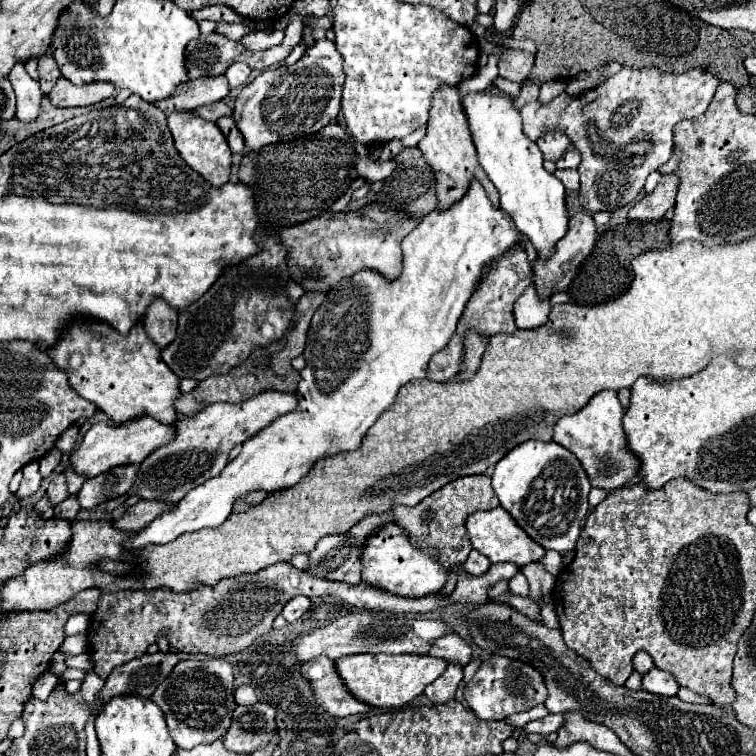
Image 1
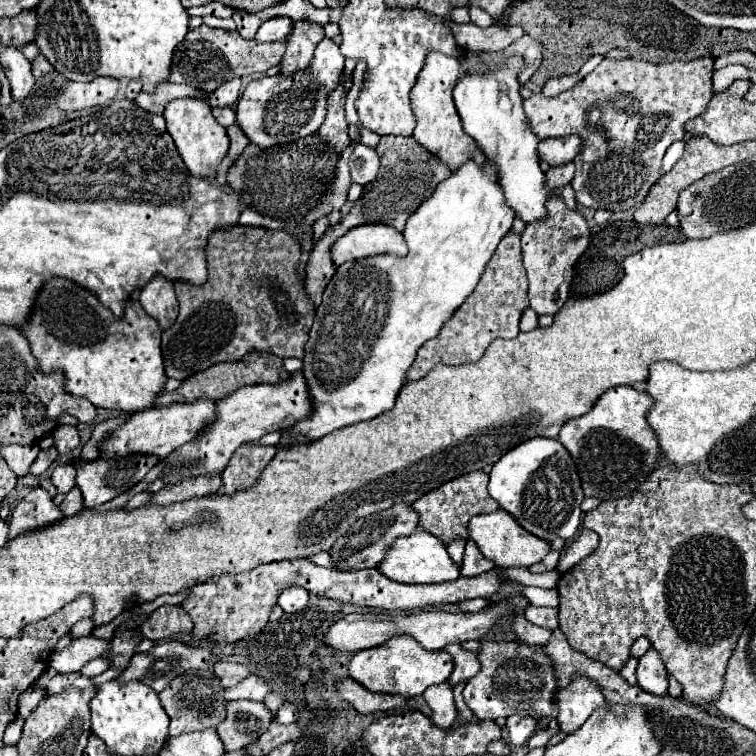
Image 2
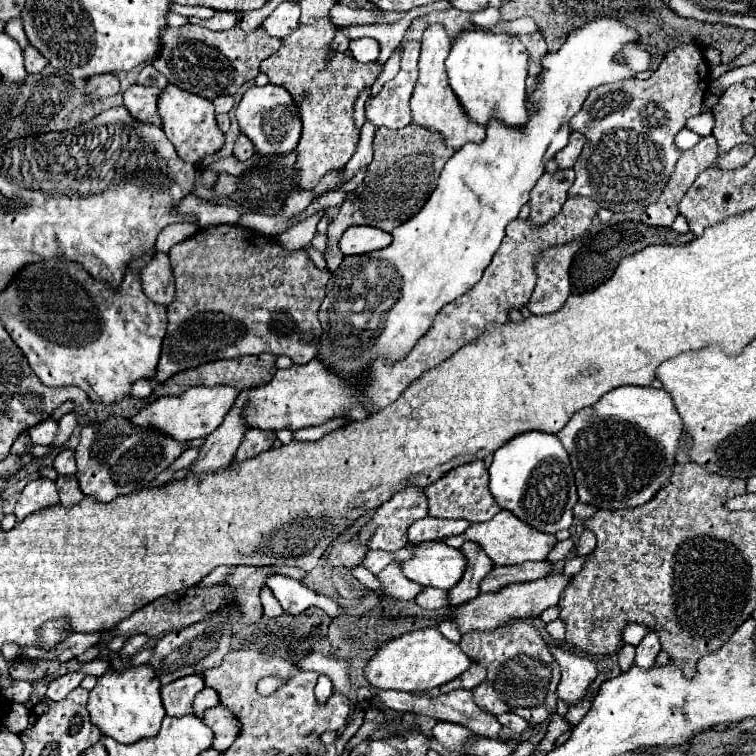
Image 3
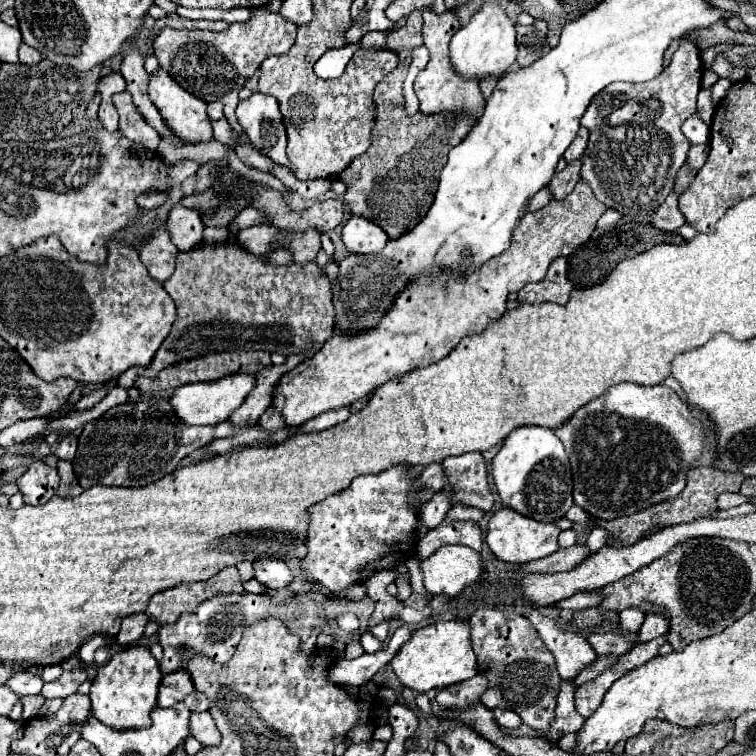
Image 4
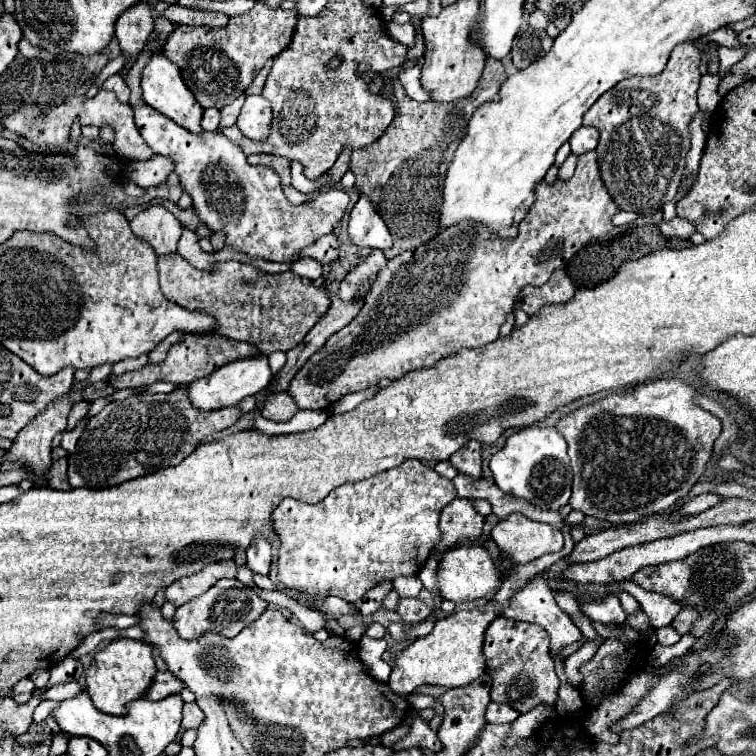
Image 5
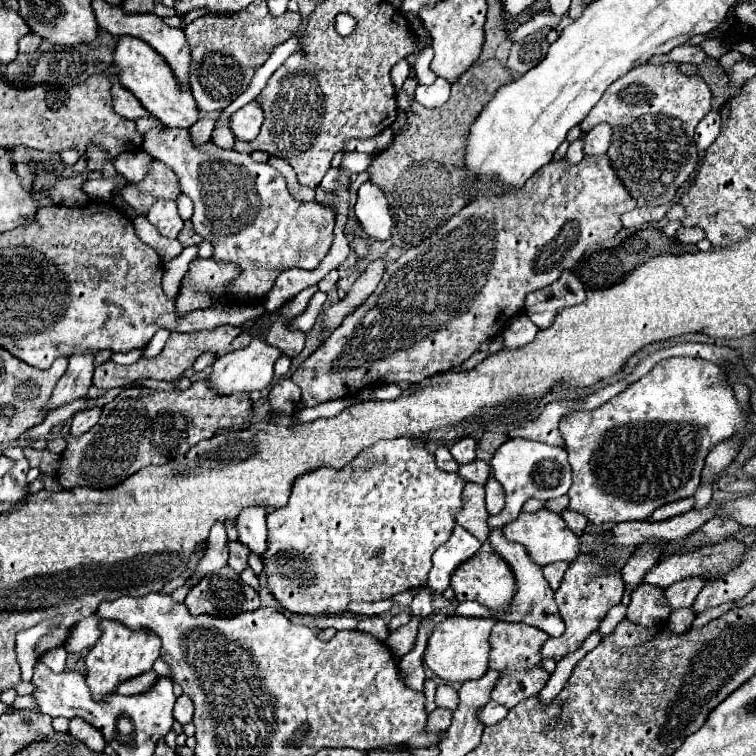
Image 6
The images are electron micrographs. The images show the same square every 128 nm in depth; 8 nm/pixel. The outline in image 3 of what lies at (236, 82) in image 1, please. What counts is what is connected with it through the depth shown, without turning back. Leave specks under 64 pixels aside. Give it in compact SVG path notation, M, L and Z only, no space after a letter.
M218 96L214 102L214 108L216 108L216 114L222 114L222 112L230 112L232 106L234 106L234 96Z

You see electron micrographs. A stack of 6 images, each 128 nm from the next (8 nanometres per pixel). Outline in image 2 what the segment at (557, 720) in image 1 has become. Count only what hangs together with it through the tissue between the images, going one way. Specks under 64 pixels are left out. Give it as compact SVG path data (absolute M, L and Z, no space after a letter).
M510 716L506 728L510 732L510 742L514 746L520 746L530 740L532 734L538 730L538 720L532 716Z

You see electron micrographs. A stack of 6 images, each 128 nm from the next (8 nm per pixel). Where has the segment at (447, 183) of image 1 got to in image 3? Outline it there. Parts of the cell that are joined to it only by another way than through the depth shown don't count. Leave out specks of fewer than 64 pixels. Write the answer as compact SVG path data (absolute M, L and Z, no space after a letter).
M432 24L432 26L428 26L424 30L424 34L422 34L422 50L420 50L420 62L418 62L420 76L418 76L418 82L416 82L414 92L412 92L410 110L412 110L412 122L414 124L436 132L444 140L446 146L450 146L454 150L460 150L468 142L476 142L476 144L484 142L486 130L482 126L474 124L464 114L460 102L456 102L456 94L452 92L452 88L448 84L444 60L446 60L446 56L450 52L450 46L452 46L452 40L446 34L444 26Z

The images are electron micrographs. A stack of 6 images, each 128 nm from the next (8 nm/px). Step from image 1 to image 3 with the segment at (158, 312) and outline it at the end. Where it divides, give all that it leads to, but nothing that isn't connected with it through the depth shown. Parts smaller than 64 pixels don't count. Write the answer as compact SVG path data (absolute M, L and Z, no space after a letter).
M158 252L150 264L142 270L142 288L144 294L148 294L150 300L162 306L170 306L174 298L174 274L170 268L170 258L168 254Z

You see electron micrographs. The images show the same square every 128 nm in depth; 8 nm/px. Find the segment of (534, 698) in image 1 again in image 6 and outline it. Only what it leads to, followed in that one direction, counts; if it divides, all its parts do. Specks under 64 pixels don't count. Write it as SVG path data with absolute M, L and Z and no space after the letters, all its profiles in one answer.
M496 622L490 634L490 668L500 672L500 680L496 682L492 690L492 700L506 706L514 708L528 696L538 696L540 690L546 686L550 672L542 668L542 658L540 658L540 648L550 636L546 632L540 632L538 628L532 628L522 622Z

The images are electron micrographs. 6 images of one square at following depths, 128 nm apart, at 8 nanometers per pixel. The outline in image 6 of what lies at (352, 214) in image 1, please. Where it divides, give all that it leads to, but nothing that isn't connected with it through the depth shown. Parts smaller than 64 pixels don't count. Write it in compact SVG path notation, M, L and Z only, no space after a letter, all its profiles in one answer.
M366 182L360 186L358 202L354 206L354 216L360 222L362 230L368 234L368 238L378 242L390 238L392 216L388 210L386 196L376 184Z

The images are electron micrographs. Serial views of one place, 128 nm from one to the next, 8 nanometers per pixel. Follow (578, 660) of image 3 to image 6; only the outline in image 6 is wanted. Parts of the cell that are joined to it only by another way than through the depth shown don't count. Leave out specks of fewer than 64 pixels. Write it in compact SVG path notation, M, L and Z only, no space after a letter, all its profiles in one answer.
M496 528L490 532L490 544L492 544L492 550L498 556L502 556L502 560L506 560L508 566L512 566L512 574L516 576L516 584L518 584L516 600L512 600L512 604L508 606L508 612L504 612L504 614L502 612L500 614L488 612L488 608L484 608L478 602L462 602L456 610L456 614L478 616L478 618L496 618L496 620L504 620L504 622L524 622L528 626L544 630L548 636L562 636L564 634L564 622L560 620L558 606L554 600L554 592L552 592L550 584L546 582L546 578L542 576L542 568L528 558L528 554L524 552L524 548L520 544L512 544L510 540L506 540L502 536L502 528Z

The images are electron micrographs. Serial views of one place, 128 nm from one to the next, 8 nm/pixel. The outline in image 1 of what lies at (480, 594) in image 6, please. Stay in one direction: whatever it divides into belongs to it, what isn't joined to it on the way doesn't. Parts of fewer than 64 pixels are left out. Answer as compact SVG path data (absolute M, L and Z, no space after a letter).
M394 522L384 524L384 528L378 528L372 536L368 536L364 556L360 558L360 562L362 562L362 582L372 584L374 588L384 588L394 596L420 598L436 594L448 578L448 570L440 566L436 556L420 552L420 548L414 548L406 532L402 532L402 528L398 528Z

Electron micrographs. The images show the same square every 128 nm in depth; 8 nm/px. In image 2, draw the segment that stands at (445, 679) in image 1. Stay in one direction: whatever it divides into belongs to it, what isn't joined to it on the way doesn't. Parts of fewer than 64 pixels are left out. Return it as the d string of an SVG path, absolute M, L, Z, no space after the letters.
M449 680L430 686L423 693L426 704L432 710L432 720L438 728L454 726L458 720L458 712L454 703L453 686Z

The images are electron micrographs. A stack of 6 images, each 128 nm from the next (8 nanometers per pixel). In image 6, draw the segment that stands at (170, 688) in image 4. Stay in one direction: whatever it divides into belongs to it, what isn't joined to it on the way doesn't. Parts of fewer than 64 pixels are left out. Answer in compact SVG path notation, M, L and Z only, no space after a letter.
M150 670L146 674L140 674L140 676L132 678L132 680L122 682L116 692L118 694L142 694L142 692L148 692L148 688L152 688L152 682L156 682L158 678L160 676L154 670Z

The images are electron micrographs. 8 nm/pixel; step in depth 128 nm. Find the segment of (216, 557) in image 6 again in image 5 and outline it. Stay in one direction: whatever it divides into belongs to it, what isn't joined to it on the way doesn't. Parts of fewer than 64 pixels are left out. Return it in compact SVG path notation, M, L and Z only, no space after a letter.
M222 560L222 562L210 564L198 574L176 580L176 584L170 584L164 590L164 600L172 602L174 606L182 606L188 600L204 594L208 588L212 588L212 584L216 584L222 578L236 578L234 560Z

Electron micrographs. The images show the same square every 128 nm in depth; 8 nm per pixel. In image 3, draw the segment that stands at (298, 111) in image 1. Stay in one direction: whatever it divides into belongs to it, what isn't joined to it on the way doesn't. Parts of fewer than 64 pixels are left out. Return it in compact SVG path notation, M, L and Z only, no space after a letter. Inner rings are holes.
M338 30L336 36L332 38L332 42L328 44L328 50L330 50L330 56L336 54L336 52L346 52L348 50L348 40L344 38L344 34ZM266 84L266 86L250 86L240 104L236 106L236 120L240 124L240 130L252 140L256 150L260 154L288 154L296 148L300 140L300 116L296 102L292 100L290 92L286 88L280 88L278 84Z

